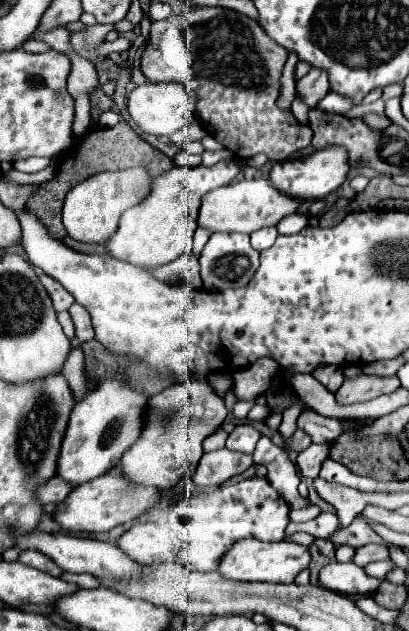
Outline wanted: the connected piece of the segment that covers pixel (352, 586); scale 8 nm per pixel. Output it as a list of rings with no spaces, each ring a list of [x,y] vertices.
[[[329,563],[319,571],[319,583],[341,595],[365,595],[373,593],[381,585],[381,579],[369,577],[355,563]]]

